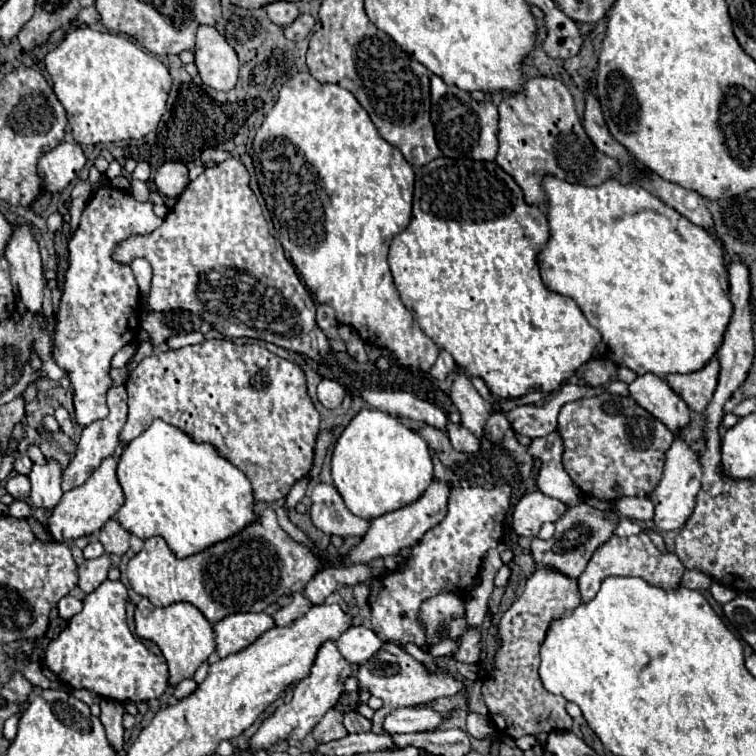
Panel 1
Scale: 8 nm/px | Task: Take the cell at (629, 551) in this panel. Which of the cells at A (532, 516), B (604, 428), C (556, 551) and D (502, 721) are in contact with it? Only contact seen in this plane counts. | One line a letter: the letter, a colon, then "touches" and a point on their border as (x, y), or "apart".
A: apart
B: apart
C: touches (592, 555)
D: touches (579, 590)

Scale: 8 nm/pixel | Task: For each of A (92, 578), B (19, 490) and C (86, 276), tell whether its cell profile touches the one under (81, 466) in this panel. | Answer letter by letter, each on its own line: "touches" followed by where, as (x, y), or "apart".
A: apart
B: apart
C: touches (107, 407)

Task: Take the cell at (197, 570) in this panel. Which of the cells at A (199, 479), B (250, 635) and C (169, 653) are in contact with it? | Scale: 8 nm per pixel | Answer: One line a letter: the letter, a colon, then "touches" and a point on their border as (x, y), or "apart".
A: touches (206, 547)
B: touches (236, 612)
C: touches (179, 602)

